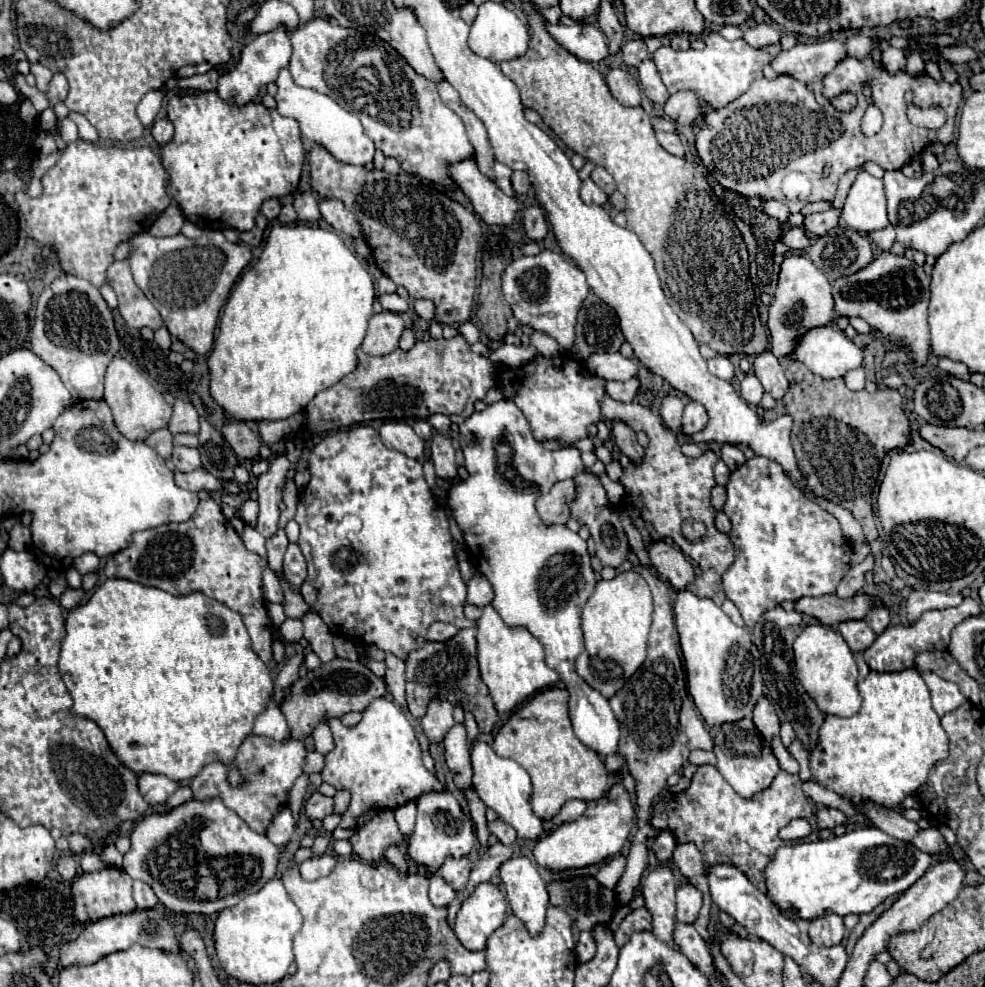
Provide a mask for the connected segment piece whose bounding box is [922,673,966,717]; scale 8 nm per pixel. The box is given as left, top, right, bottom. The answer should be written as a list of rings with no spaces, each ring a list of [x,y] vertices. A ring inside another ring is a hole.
[[[922,673],[922,677],[924,677],[924,681],[930,689],[932,707],[940,717],[954,711],[954,709],[958,709],[966,701],[966,697],[960,693],[956,683],[946,681],[936,673]]]

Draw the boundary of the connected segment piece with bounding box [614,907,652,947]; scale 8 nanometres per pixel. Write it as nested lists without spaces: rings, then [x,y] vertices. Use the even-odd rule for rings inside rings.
[[[646,907],[630,911],[624,921],[620,923],[618,931],[614,933],[614,941],[618,947],[624,945],[624,937],[630,937],[636,931],[652,931],[652,915],[648,913]]]

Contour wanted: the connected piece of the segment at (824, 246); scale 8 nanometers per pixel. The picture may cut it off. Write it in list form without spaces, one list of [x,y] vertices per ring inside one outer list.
[[[838,225],[830,233],[818,237],[812,243],[808,255],[812,263],[822,269],[830,281],[852,275],[864,269],[874,259],[870,241],[858,231],[844,225]]]

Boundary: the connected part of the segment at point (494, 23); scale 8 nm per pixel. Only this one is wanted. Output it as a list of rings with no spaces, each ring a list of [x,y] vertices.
[[[486,1],[478,7],[476,19],[470,25],[470,35],[468,35],[468,47],[472,49],[472,53],[476,53],[478,57],[490,59],[494,63],[502,63],[502,61],[510,61],[516,59],[520,55],[526,53],[528,49],[528,29],[526,23],[522,21],[522,17],[510,9],[506,9],[504,3],[496,3],[496,1]]]

